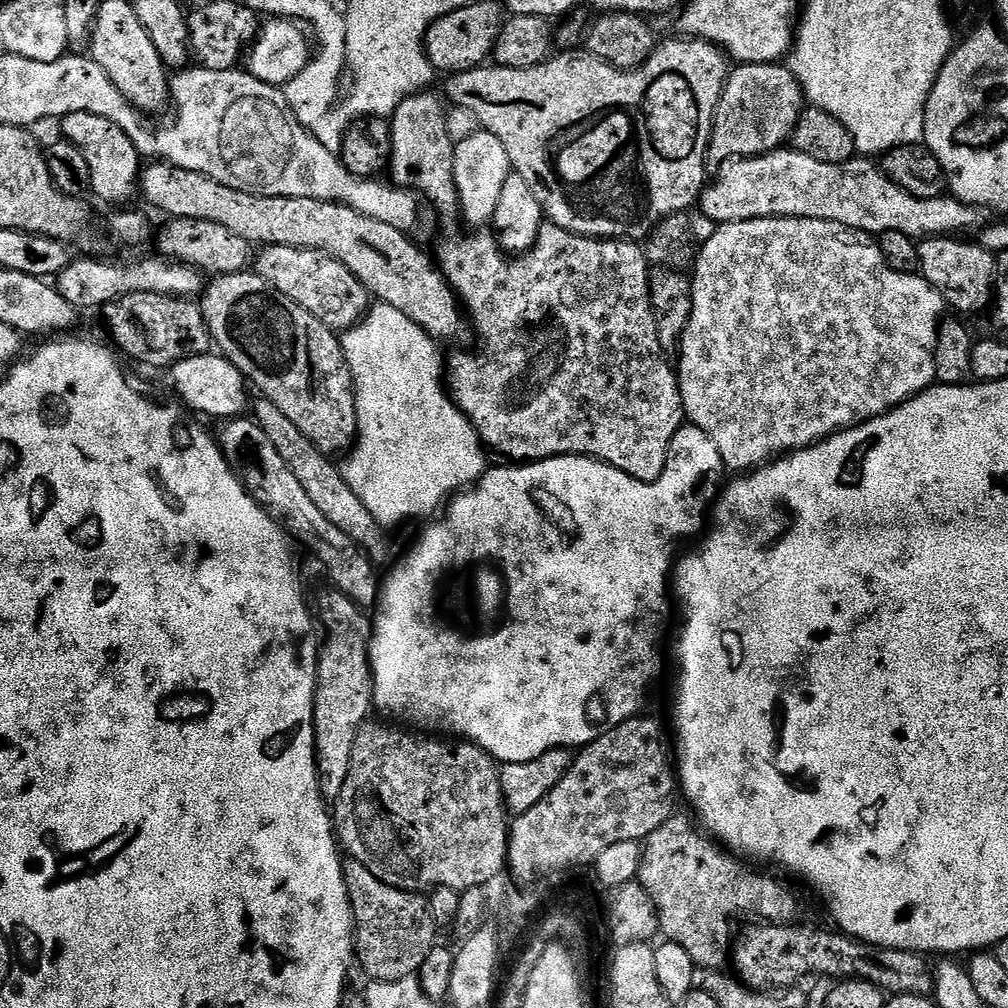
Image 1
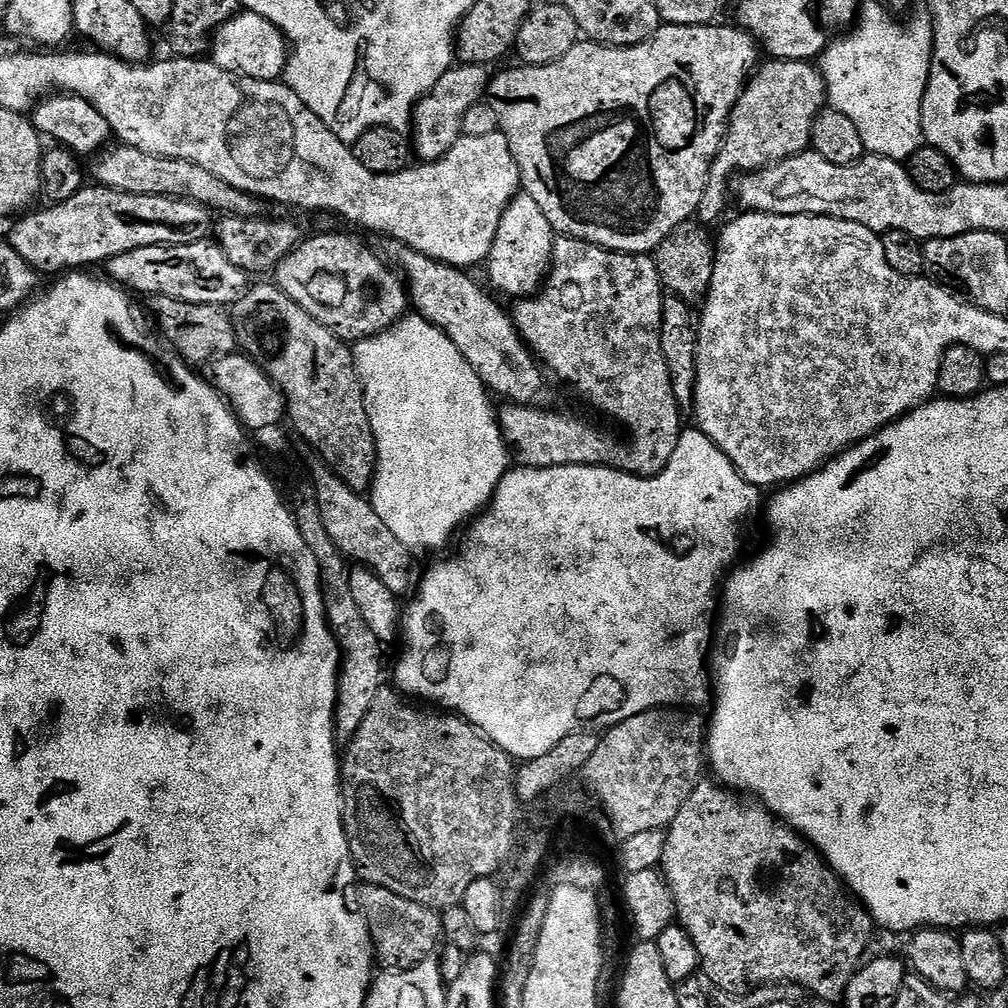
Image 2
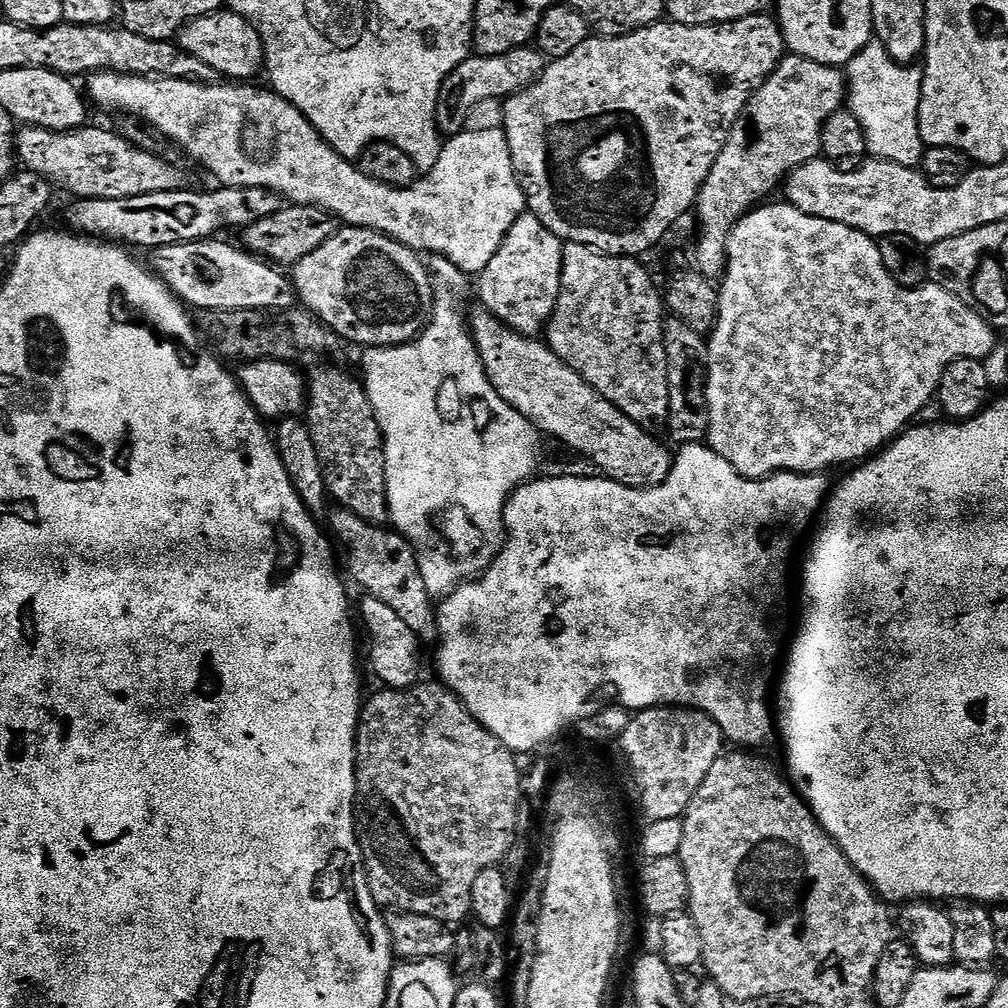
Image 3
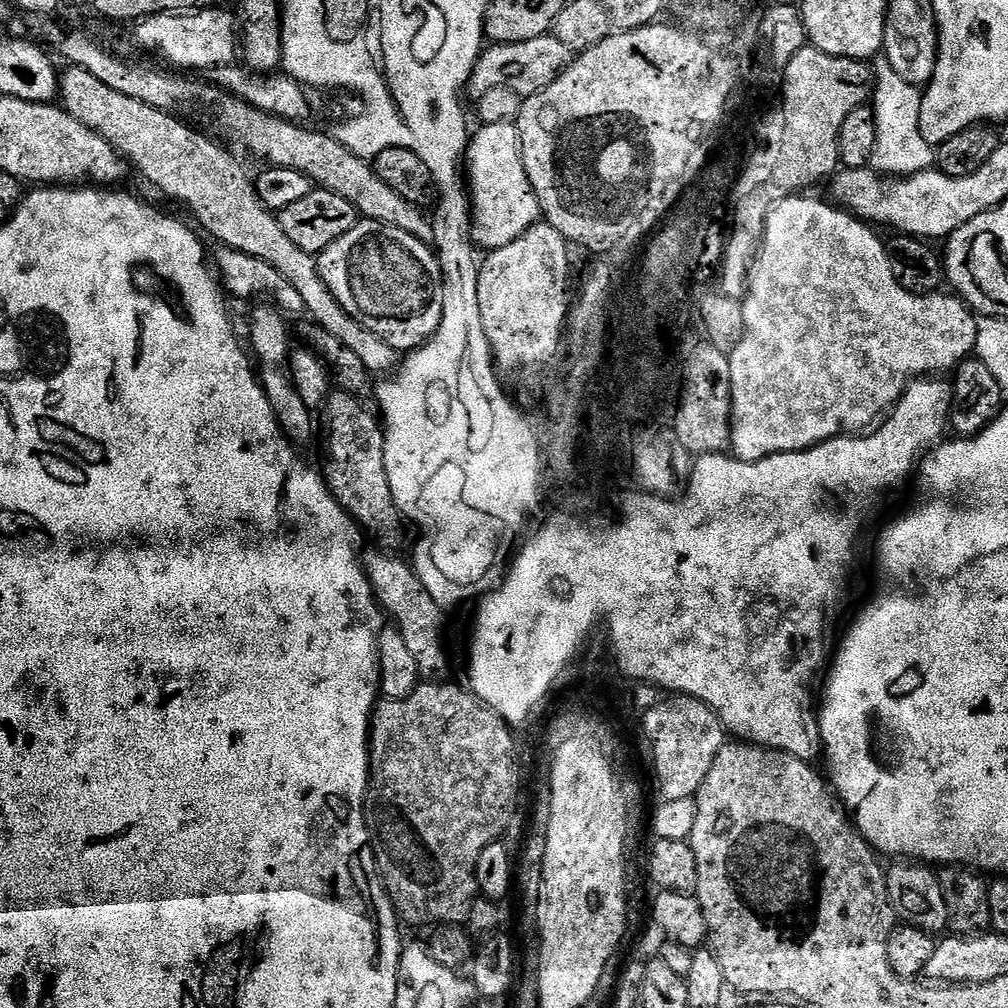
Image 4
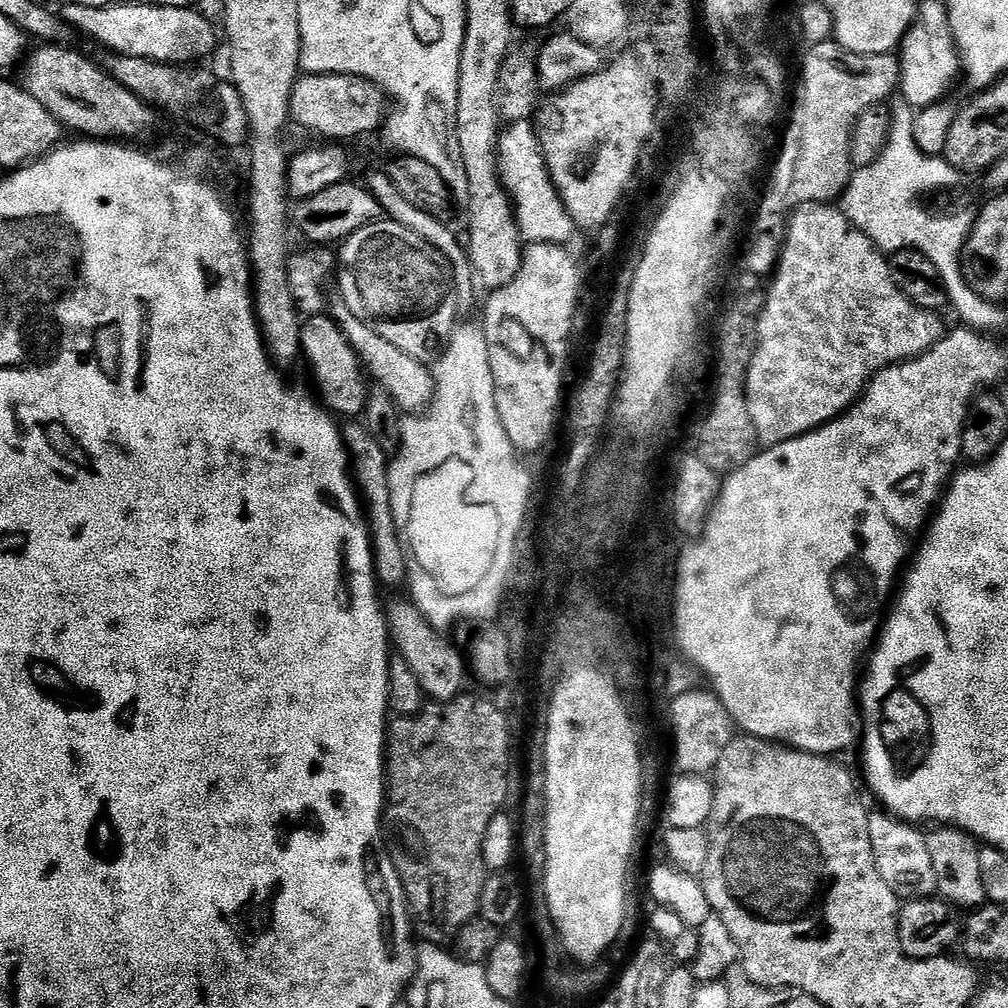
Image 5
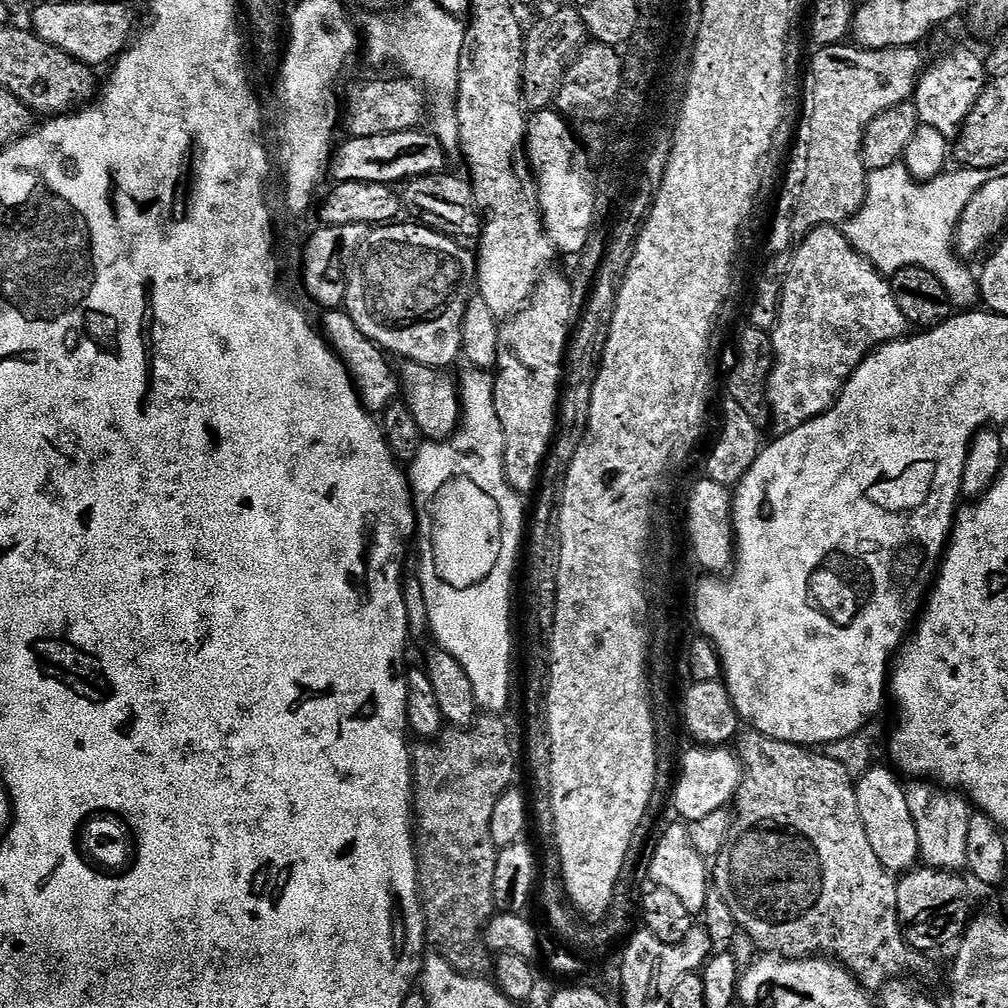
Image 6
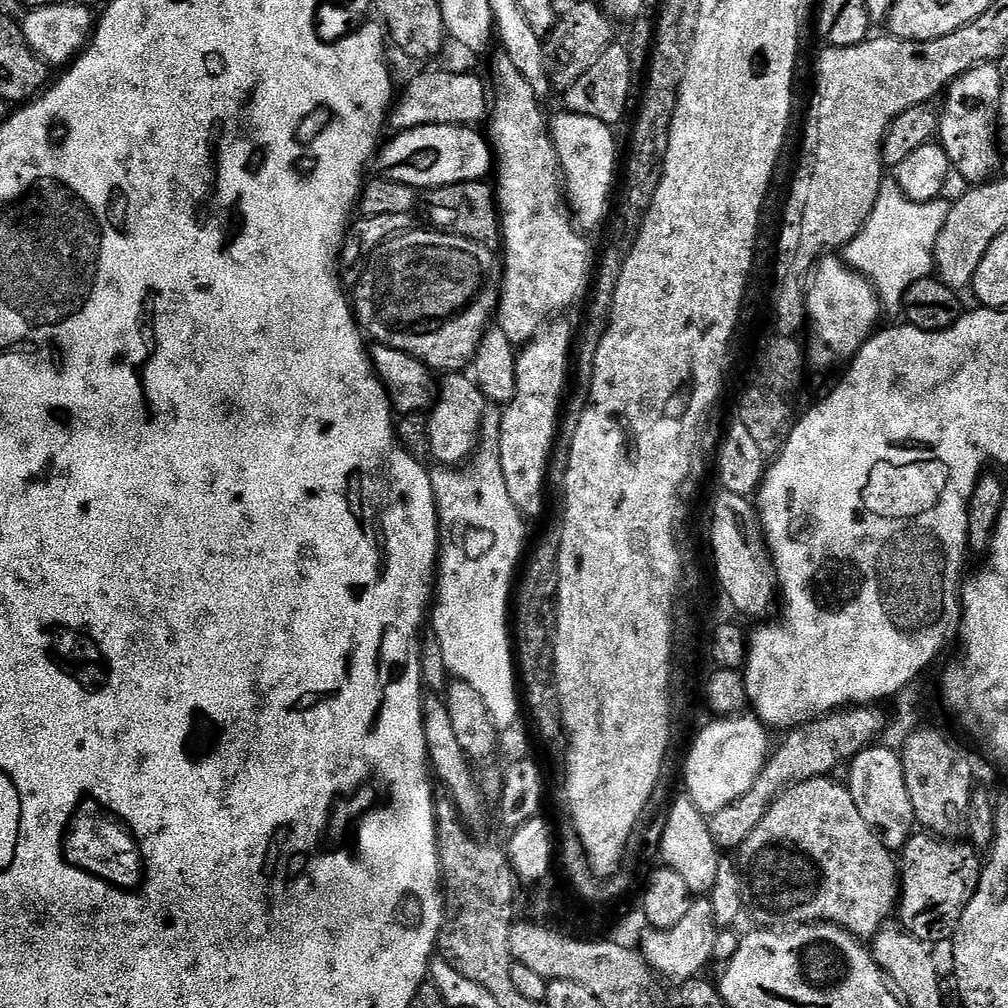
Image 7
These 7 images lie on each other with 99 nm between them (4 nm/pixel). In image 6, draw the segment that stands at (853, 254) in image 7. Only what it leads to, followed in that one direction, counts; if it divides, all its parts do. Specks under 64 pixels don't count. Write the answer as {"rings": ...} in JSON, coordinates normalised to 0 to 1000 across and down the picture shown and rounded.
{"rings":[[[896,161],[883,165],[879,169],[861,172],[861,188],[857,202],[852,212],[846,214],[839,223],[839,233],[842,240],[862,258],[873,270],[884,272],[899,264],[915,264],[915,268],[923,268],[935,284],[938,284],[938,292],[942,292],[945,303],[952,308],[964,308],[973,301],[972,283],[967,269],[959,266],[957,259],[946,249],[948,222],[952,218],[954,208],[966,196],[974,185],[982,177],[979,167],[961,167],[952,171],[938,170],[925,179],[910,181],[901,171]]]}

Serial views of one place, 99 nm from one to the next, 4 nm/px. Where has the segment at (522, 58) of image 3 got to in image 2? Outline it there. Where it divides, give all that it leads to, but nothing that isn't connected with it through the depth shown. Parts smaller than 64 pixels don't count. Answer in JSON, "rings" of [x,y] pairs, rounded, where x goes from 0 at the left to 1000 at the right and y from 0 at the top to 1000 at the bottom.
{"rings":[[[456,63],[445,67],[442,73],[438,73],[438,77],[435,77],[435,81],[431,81],[431,85],[413,102],[409,110],[407,143],[414,160],[437,159],[455,141],[460,129],[462,109],[477,102],[483,92],[485,78],[486,71],[481,64]]]}

